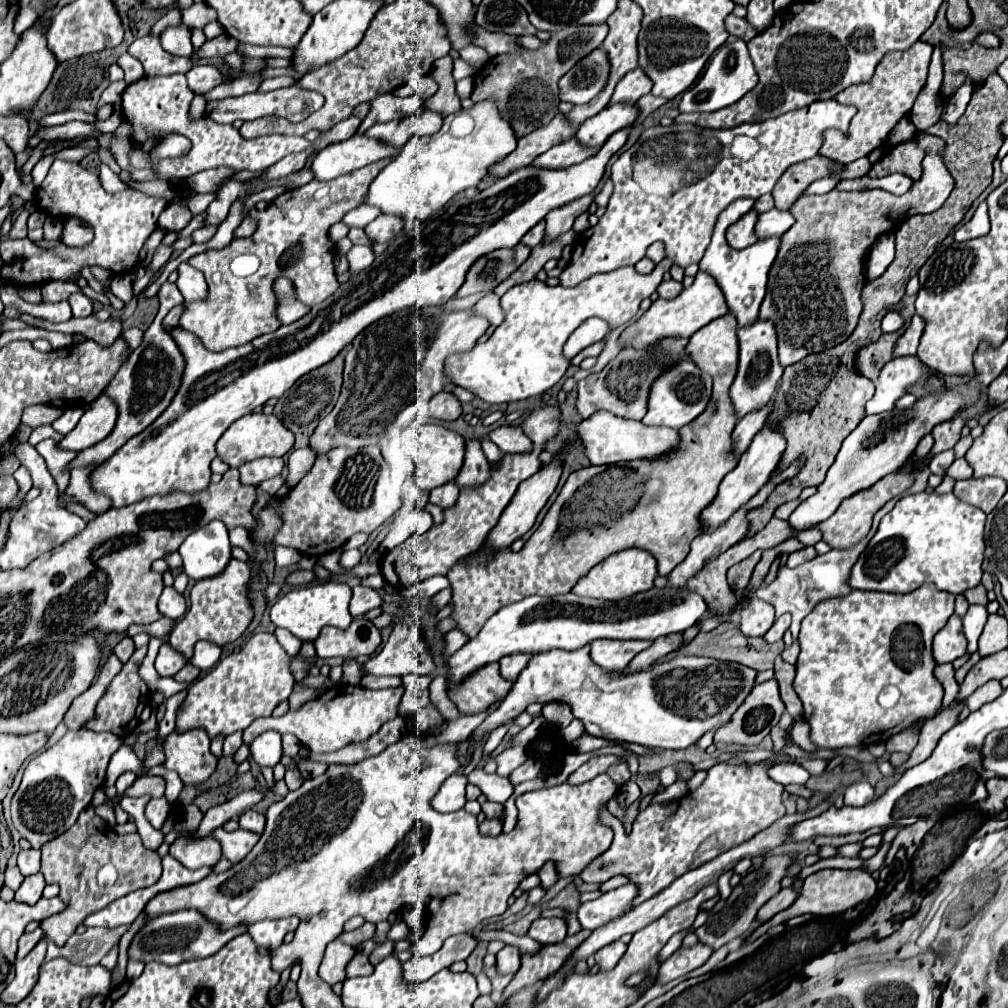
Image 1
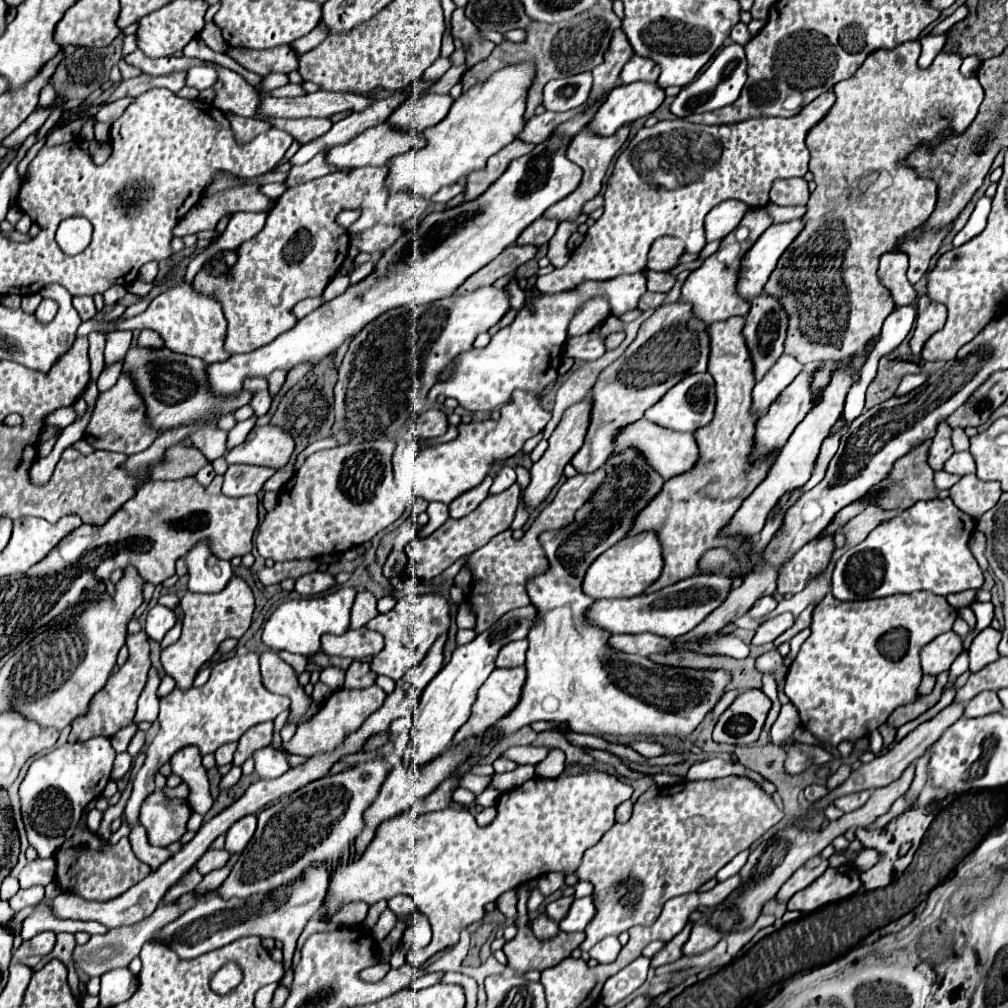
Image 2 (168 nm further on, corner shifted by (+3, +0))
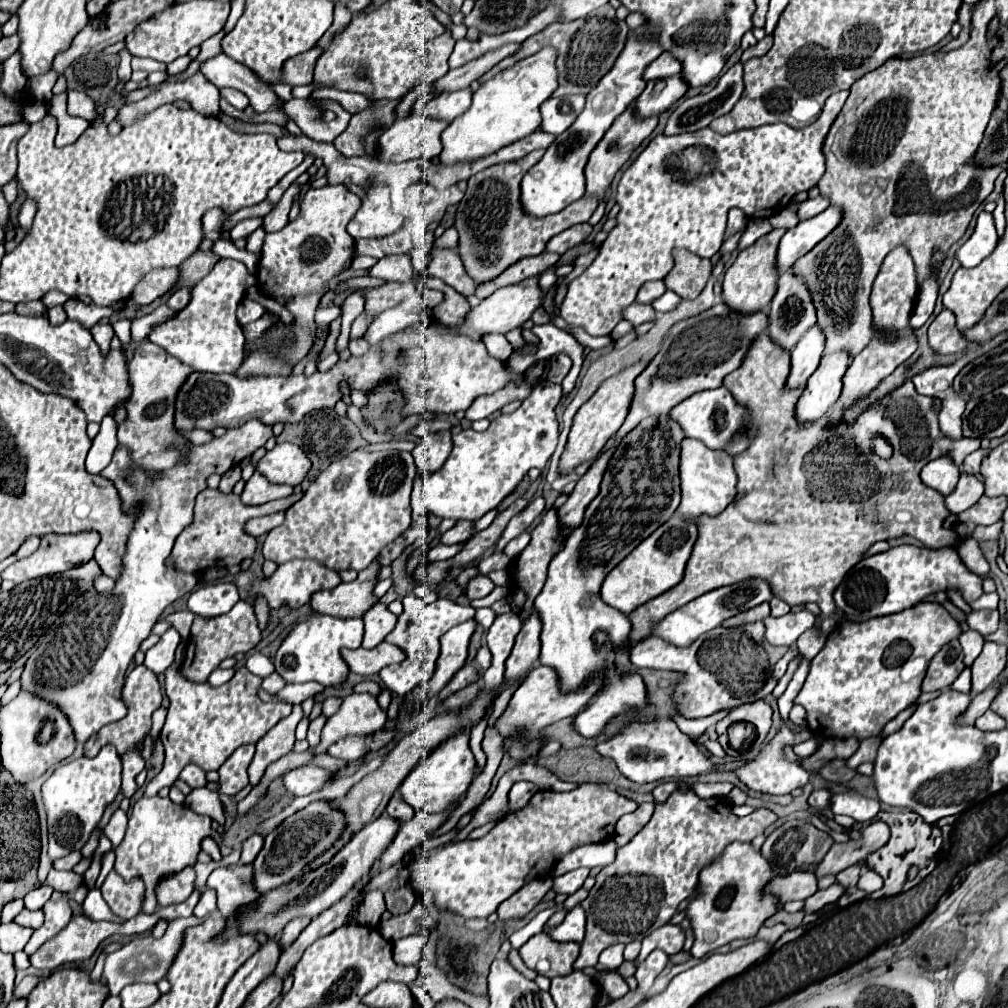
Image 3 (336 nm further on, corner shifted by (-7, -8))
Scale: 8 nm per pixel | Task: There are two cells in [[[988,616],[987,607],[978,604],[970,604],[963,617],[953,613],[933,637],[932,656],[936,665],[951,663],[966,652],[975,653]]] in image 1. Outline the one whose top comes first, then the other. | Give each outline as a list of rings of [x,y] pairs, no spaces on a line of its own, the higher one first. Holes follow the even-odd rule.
[[[970,604],[967,613],[962,617],[963,633],[967,639],[967,651],[973,654],[978,650],[978,641],[988,620],[987,607],[978,604]]]
[[[953,613],[943,629],[933,637],[932,656],[936,665],[951,663],[956,658],[962,657],[967,651],[967,645],[962,628],[962,617]]]

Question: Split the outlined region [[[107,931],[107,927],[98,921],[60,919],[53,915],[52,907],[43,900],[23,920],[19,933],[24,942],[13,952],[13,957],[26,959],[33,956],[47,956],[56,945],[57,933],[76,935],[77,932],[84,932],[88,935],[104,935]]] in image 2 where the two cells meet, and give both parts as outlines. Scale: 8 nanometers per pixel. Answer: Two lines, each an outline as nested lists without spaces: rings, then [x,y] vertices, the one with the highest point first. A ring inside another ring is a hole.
[[[45,900],[35,907],[34,911],[23,920],[20,936],[23,941],[32,939],[40,932],[51,931],[55,933],[84,932],[88,935],[104,935],[107,927],[98,921],[77,921],[71,919],[60,919],[53,915],[52,907]]]
[[[51,931],[40,932],[32,939],[22,942],[18,950],[13,952],[16,959],[26,959],[33,956],[47,956],[56,945],[57,933]]]

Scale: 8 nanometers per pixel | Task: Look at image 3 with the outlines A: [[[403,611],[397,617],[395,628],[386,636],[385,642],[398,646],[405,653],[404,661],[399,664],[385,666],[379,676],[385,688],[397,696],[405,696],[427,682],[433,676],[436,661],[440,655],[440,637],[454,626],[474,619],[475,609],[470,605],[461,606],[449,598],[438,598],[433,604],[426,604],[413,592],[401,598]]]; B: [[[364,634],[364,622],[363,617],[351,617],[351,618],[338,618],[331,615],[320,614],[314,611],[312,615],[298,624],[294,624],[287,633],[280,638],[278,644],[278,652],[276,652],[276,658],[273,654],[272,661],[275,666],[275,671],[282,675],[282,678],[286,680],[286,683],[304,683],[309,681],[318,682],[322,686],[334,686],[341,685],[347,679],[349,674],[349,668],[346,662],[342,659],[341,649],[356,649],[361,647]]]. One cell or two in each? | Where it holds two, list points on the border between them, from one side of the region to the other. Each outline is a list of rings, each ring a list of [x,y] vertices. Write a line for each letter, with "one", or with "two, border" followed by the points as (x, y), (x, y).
A: one
B: one

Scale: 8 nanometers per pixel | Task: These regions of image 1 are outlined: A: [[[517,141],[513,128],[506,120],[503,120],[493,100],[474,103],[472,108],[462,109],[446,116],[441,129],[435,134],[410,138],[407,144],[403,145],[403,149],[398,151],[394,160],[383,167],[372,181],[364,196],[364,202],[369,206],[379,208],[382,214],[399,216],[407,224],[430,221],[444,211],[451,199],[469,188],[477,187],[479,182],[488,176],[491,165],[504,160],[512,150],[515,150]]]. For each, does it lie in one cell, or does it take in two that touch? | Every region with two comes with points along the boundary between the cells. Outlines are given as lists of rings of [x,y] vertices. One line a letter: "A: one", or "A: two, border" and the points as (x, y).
A: one

